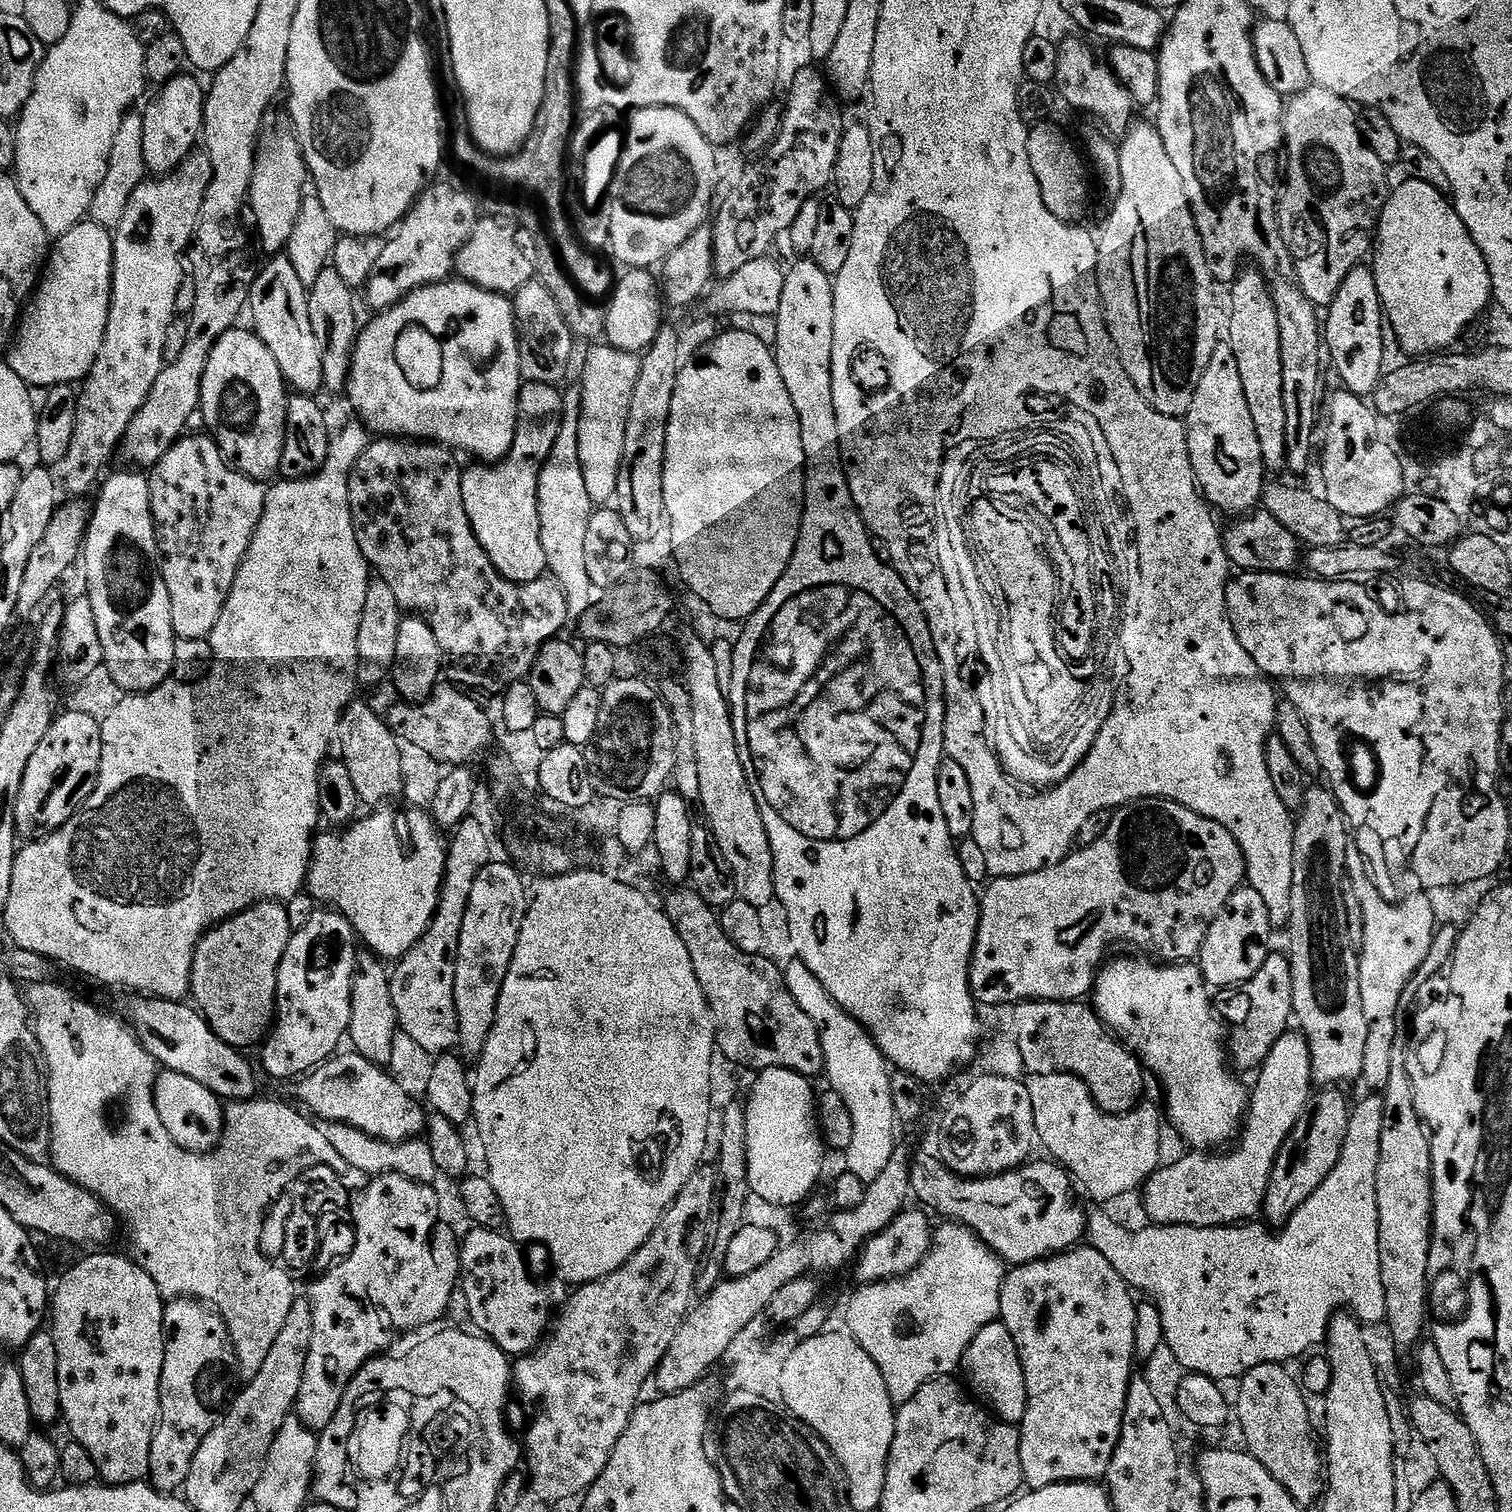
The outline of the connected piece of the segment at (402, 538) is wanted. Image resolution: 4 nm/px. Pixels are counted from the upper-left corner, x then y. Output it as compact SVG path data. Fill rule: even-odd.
M376 438L369 443L368 448L354 462L352 472L348 475L348 501L352 511L352 525L354 538L358 538L358 550L362 550L364 560L369 569L390 588L394 594L396 605L405 613L415 614L425 622L440 647L440 658L443 671L449 676L453 685L464 690L481 688L484 692L503 693L512 684L523 681L532 671L536 655L550 640L555 640L561 635L564 622L569 621L567 614L567 599L564 589L551 578L541 578L529 584L511 584L506 577L490 562L486 550L478 542L474 530L470 526L470 518L466 518L466 506L462 506L462 464L456 461L457 453L443 444L421 442L415 438Z

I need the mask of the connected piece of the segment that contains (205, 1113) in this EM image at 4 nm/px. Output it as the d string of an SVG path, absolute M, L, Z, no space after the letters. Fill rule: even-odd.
M167 1070L159 1074L161 1076L154 1080L154 1095L158 1118L166 1134L188 1152L211 1152L224 1134L224 1108L220 1097L194 1082L194 1078L186 1078L186 1074Z

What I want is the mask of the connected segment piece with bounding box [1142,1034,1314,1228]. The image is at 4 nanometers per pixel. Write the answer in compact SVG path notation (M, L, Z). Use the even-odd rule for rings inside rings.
M1286 1034L1270 1050L1250 1092L1250 1107L1242 1131L1229 1156L1196 1150L1172 1165L1157 1168L1143 1185L1144 1212L1153 1225L1185 1224L1195 1228L1222 1228L1248 1222L1261 1211L1274 1162L1290 1130L1307 1109L1314 1092L1312 1059L1303 1035Z

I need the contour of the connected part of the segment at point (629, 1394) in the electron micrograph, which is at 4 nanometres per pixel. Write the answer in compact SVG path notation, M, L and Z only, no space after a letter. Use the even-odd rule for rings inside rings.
M704 1166L697 1170L686 1182L686 1186L682 1186L682 1190L675 1202L666 1209L664 1217L660 1219L658 1226L654 1230L654 1234L650 1234L648 1241L621 1268L614 1270L614 1274L610 1274L606 1278L595 1280L589 1284L579 1285L573 1291L576 1293L569 1298L568 1305L565 1306L564 1313L560 1316L560 1321L558 1321L559 1316L555 1321L554 1327L551 1329L547 1339L539 1346L533 1348L527 1356L521 1356L515 1361L514 1367L510 1372L510 1380L514 1385L515 1395L517 1392L520 1395L521 1402L526 1407L532 1408L532 1425L528 1428L528 1437L524 1440L524 1446L522 1444L522 1456L524 1460L525 1458L528 1459L528 1476L532 1479L533 1493L531 1495L535 1499L556 1506L559 1500L568 1500L571 1496L576 1495L579 1497L581 1494L587 1493L588 1489L592 1487L592 1483L600 1477L602 1470L608 1464L608 1459L618 1442L618 1438L626 1430L626 1426L630 1422L633 1412L638 1407L638 1401L641 1399L641 1397L639 1398L640 1391L643 1390L644 1383L647 1382L648 1384L653 1379L653 1373L656 1367L662 1362L663 1355L670 1348L670 1342L673 1341L680 1324L683 1322L684 1317L688 1315L690 1305L693 1303L694 1295L692 1287L695 1284L695 1274L703 1257L703 1252L708 1248L710 1225L714 1220L714 1205L716 1203L715 1178L716 1173L711 1167Z

